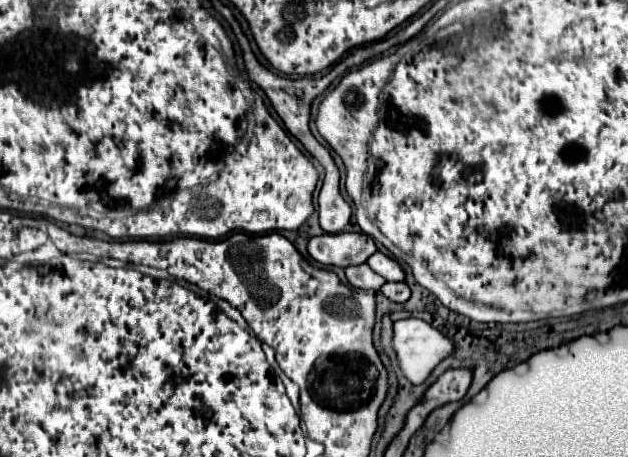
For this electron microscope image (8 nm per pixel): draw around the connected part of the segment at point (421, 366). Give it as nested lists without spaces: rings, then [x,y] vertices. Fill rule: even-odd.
[[[403,319],[403,321],[395,321],[393,323],[393,349],[399,361],[399,369],[403,373],[403,377],[413,383],[413,385],[421,385],[429,373],[453,351],[453,341],[447,339],[445,335],[441,335],[437,329],[433,329],[429,323],[421,321],[421,319]]]

